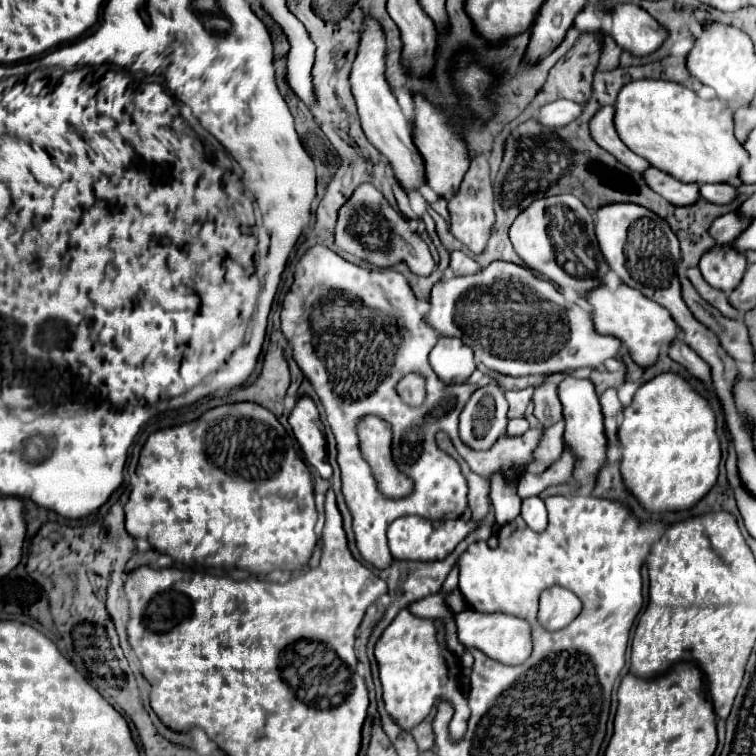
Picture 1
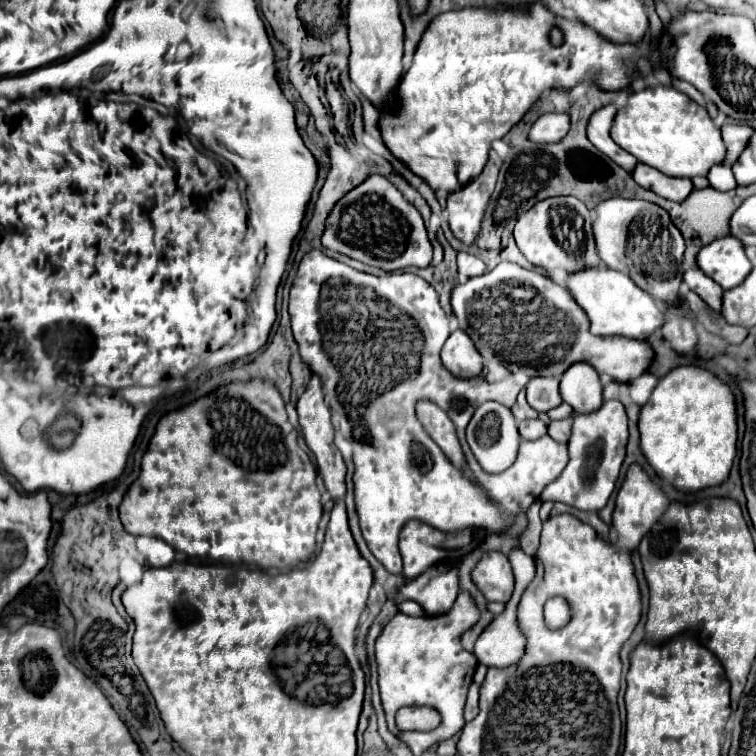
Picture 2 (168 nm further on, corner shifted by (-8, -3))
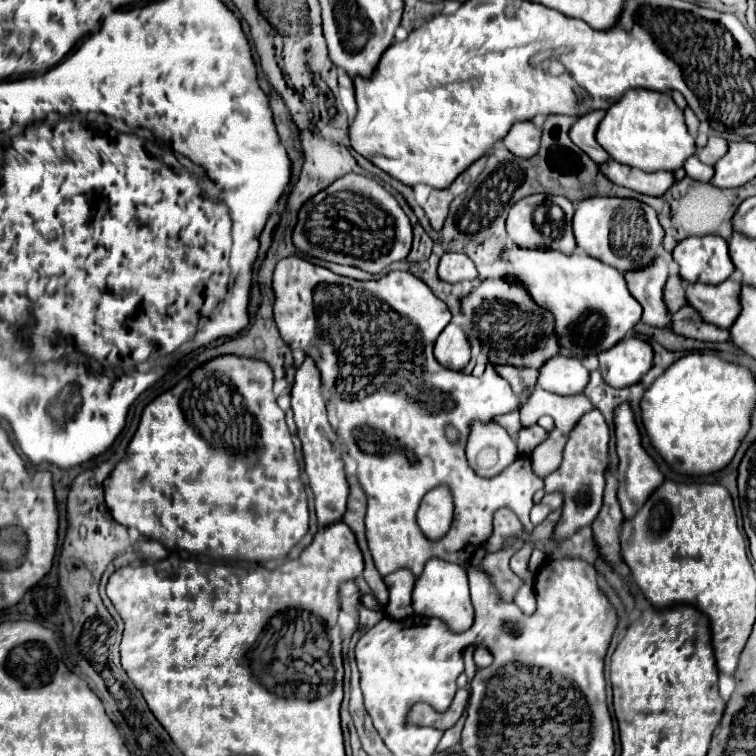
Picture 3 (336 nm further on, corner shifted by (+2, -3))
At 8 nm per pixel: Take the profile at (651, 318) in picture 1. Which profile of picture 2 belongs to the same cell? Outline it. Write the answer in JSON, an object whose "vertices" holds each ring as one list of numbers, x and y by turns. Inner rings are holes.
{"vertices":[[606,265,599,266,597,270,583,270,571,274,569,290,575,302,589,316,591,332,597,336,623,334,627,338,647,340,655,330,665,324,665,310,661,306,657,308,655,300,647,292,639,290,629,276,623,276,623,272,615,272]]}

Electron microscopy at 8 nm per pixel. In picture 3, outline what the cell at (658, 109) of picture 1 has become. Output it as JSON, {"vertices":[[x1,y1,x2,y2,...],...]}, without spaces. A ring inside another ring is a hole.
{"vertices":[[629,90,613,104,597,128,597,142,619,164,639,168,645,172,677,170,695,154,695,138,687,132,683,112,669,94,653,90]]}

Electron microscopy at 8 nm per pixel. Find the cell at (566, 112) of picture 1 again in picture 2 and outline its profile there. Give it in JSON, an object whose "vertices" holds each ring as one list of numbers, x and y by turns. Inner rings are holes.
{"vertices":[[549,112,549,114,543,114,533,124,529,138,537,144,559,142,569,132,569,126,571,126,571,118,567,112]]}

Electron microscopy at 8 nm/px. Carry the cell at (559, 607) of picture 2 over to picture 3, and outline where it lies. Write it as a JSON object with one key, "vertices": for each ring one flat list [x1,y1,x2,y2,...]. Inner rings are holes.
{"vertices":[[524,583,523,588,517,592,515,604,517,604,525,614,533,614,533,612,535,612,535,594,533,594,533,590,531,590,527,584]]}

